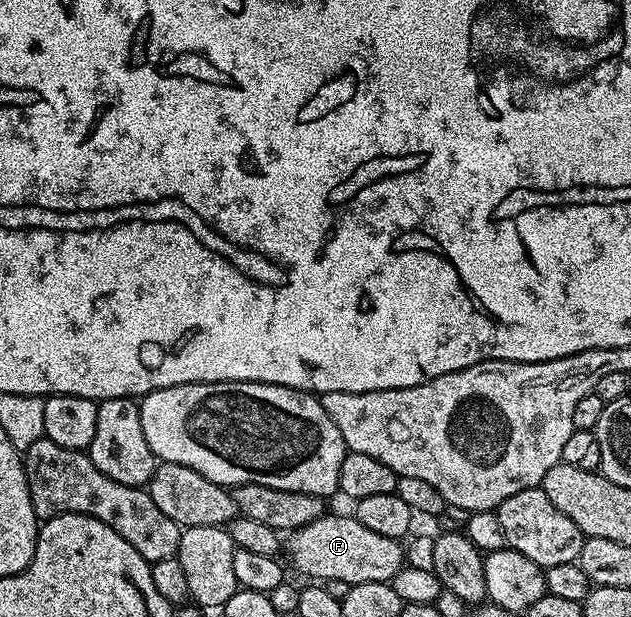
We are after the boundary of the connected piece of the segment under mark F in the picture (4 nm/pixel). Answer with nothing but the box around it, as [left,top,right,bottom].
[287,515,407,586]

